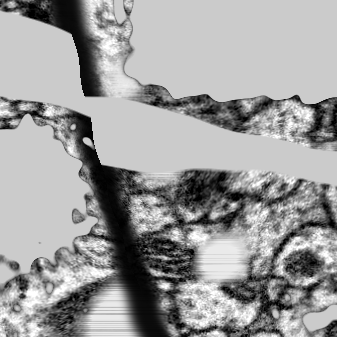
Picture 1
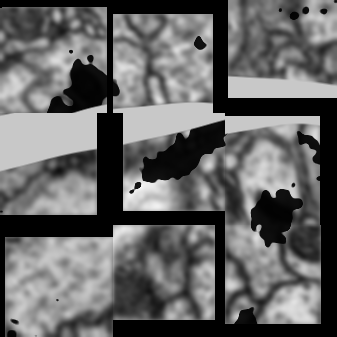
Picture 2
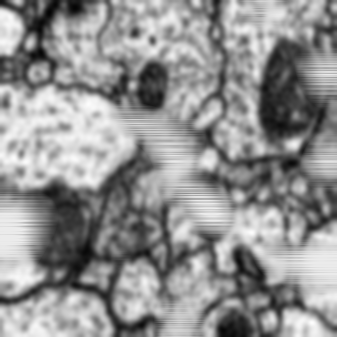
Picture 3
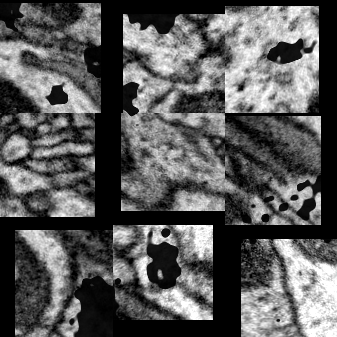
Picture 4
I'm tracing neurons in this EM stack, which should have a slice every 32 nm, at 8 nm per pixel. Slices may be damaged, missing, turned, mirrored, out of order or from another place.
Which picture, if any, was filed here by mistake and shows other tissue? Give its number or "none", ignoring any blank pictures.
4

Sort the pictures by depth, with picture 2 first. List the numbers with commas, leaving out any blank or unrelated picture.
2, 3, 1

